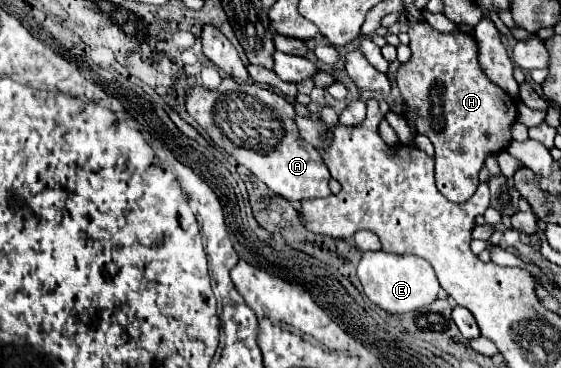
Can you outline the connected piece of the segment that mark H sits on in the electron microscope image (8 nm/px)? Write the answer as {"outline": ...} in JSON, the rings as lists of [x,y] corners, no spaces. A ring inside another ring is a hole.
{"outline":[[[415,23],[409,27],[411,59],[397,71],[397,85],[407,107],[419,111],[417,131],[427,135],[435,147],[435,181],[437,189],[453,203],[471,199],[479,185],[479,171],[491,153],[499,153],[511,143],[511,125],[517,119],[517,103],[501,87],[497,87],[481,69],[477,61],[477,43],[467,33],[443,35],[429,23]]]}

